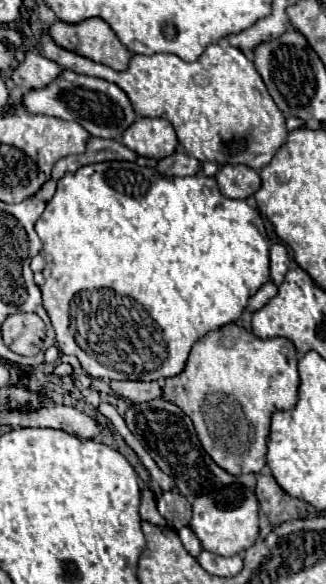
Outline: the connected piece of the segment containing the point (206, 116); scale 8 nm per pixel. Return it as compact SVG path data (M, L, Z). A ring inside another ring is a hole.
M47 31L41 33L39 43L41 55L55 63L63 63L65 69L101 77L119 85L131 99L131 105L139 117L167 119L173 125L183 149L201 163L243 163L255 171L261 171L285 143L285 117L267 93L267 87L253 63L237 47L223 47L217 43L209 45L205 53L193 63L169 53L133 55L129 69L119 73L75 51L55 45Z

